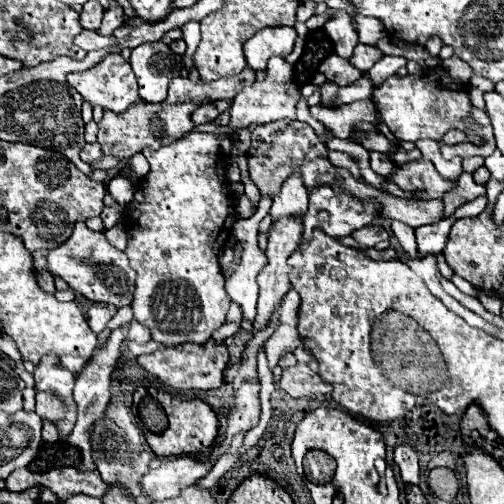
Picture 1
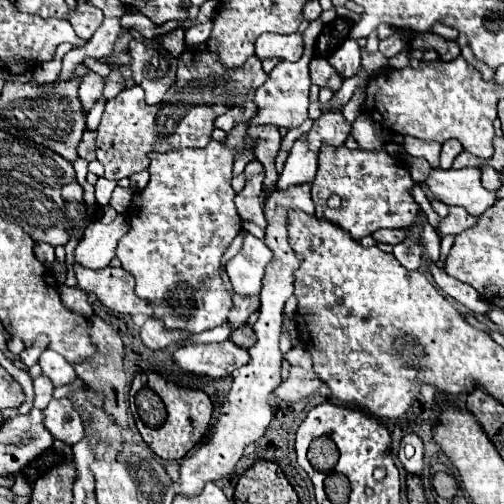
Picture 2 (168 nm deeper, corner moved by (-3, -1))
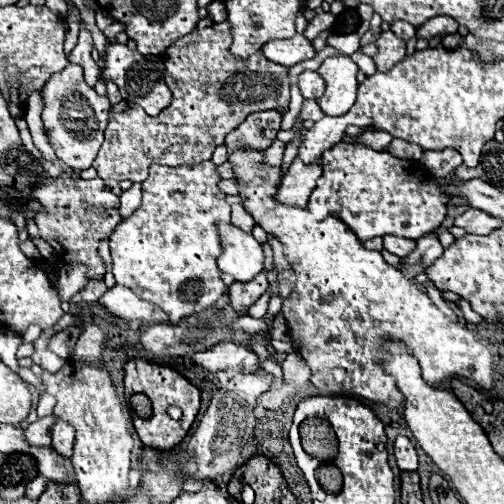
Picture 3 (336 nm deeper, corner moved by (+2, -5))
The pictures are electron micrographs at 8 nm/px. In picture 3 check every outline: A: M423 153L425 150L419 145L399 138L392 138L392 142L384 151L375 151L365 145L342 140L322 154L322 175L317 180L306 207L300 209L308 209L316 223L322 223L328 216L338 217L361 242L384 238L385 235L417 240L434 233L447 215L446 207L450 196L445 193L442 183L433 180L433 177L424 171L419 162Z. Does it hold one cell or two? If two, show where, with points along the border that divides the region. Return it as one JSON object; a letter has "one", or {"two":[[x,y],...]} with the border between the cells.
{"A":{"two":[[385,149],[394,156],[418,162]]}}

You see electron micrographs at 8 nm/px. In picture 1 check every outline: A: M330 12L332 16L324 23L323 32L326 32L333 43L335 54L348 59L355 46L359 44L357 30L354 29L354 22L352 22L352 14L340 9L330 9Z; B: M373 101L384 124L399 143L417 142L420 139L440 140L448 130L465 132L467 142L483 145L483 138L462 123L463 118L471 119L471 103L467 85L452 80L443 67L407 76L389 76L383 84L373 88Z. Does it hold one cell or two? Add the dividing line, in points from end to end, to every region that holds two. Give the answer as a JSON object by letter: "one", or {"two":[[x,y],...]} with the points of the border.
{"A":"one","B":"one"}

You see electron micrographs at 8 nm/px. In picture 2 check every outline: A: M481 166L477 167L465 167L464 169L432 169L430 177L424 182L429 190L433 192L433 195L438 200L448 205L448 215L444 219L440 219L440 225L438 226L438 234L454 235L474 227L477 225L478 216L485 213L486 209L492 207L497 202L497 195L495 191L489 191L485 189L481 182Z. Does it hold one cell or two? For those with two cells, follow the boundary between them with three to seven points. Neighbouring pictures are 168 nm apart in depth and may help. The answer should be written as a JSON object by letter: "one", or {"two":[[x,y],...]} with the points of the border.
{"A":{"two":[[449,206],[463,206],[470,213],[477,216]]}}

